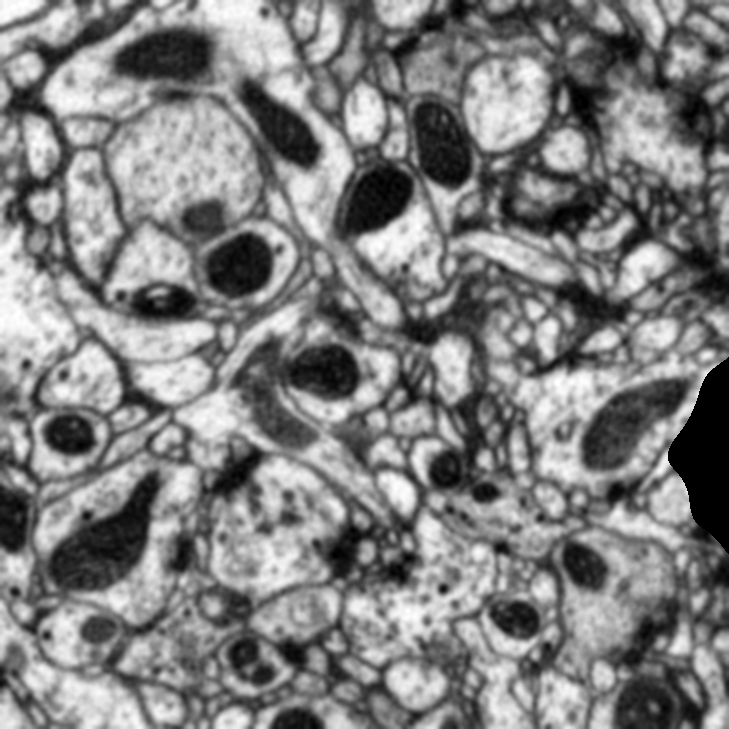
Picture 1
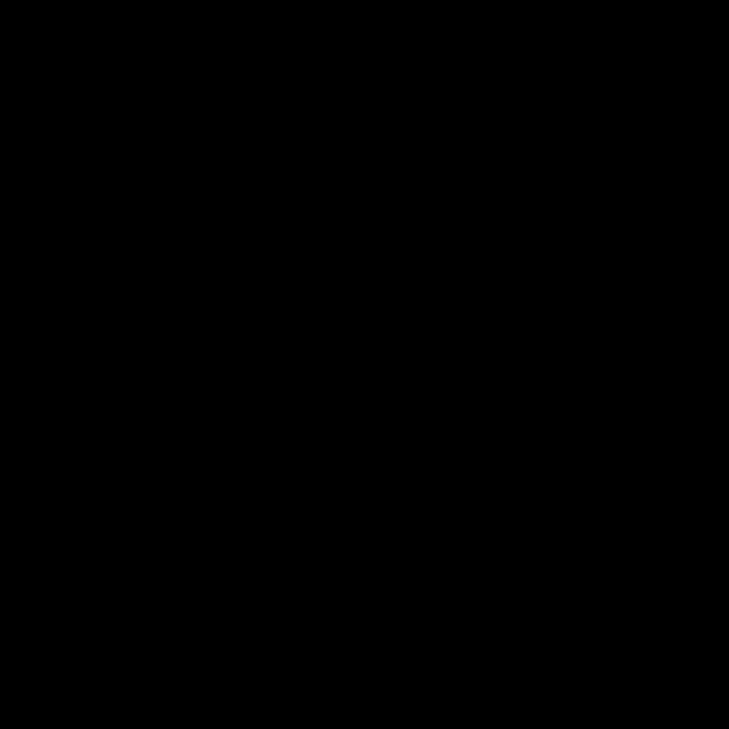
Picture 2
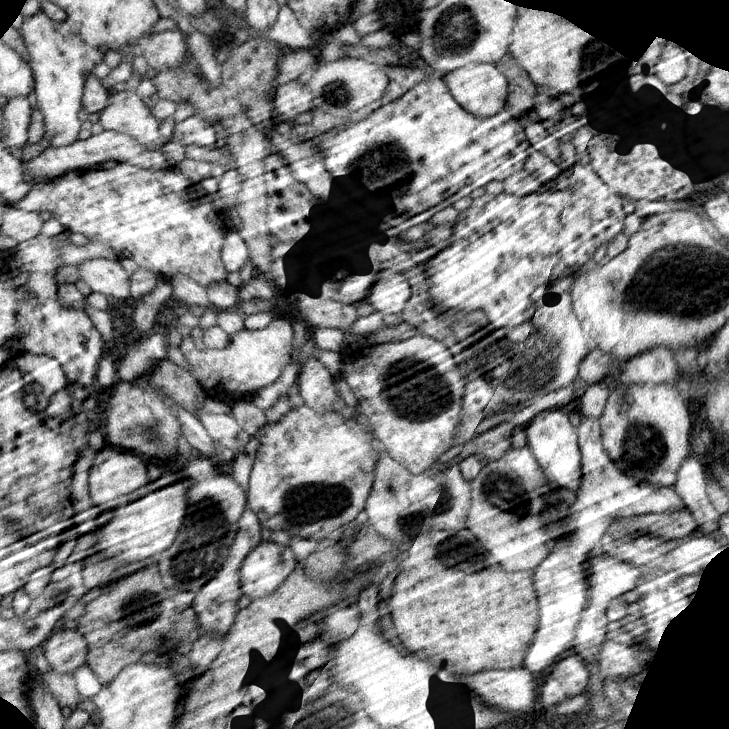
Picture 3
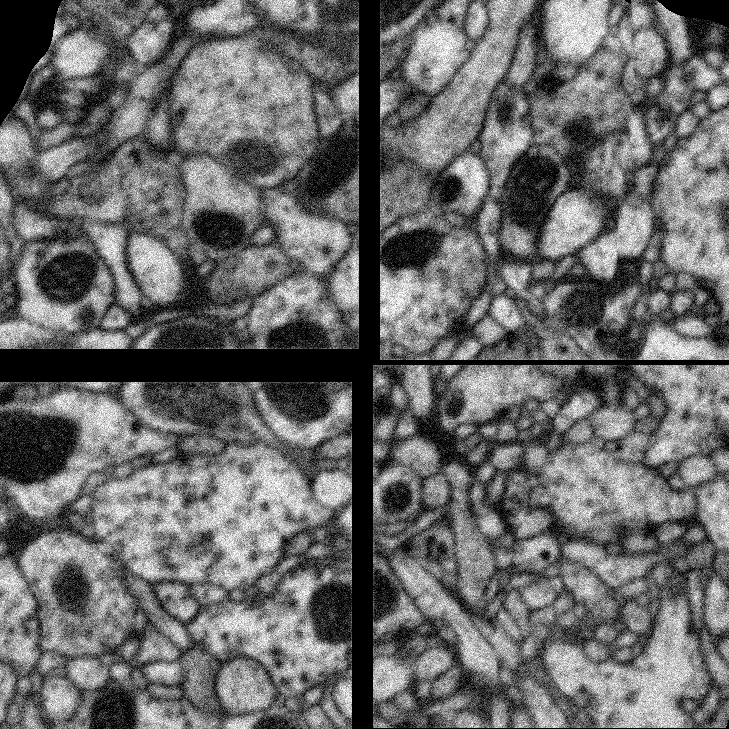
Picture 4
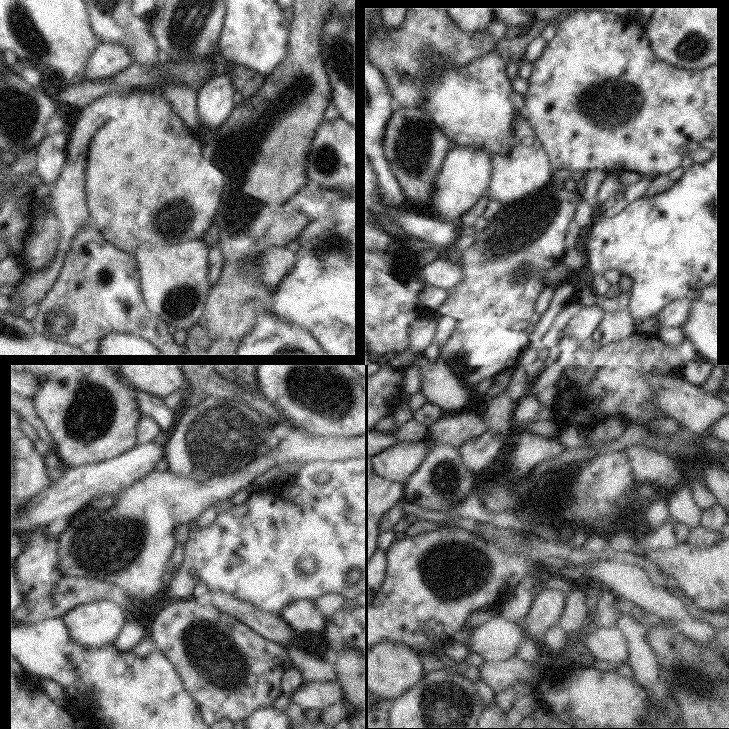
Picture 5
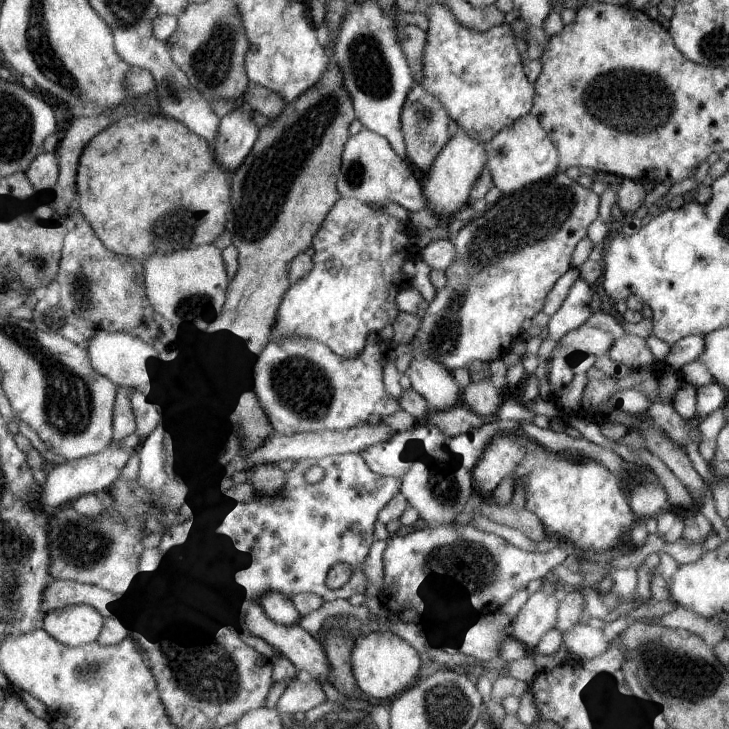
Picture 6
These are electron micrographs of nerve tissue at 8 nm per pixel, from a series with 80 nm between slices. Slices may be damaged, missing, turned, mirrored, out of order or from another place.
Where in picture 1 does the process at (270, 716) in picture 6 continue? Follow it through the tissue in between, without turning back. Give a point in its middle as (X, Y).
(234, 720)

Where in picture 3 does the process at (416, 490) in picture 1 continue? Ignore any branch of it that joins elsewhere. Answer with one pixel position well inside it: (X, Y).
(390, 292)

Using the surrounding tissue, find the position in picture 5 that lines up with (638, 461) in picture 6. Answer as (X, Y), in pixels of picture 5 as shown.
(655, 443)

